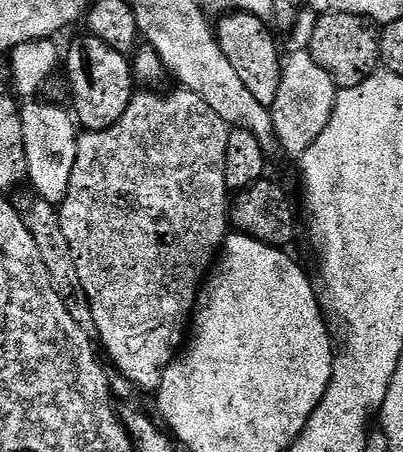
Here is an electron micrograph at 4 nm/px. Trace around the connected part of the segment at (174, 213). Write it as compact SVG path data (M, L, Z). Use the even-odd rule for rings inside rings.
M175 88L172 94L136 93L125 116L121 116L121 120L113 124L113 128L89 130L78 135L76 163L72 179L69 180L67 195L58 207L59 219L65 228L65 236L69 236L69 248L75 250L77 276L81 276L81 284L91 305L95 321L94 331L103 340L103 346L107 349L108 356L115 361L116 368L143 390L158 391L165 368L169 368L169 364L175 361L180 353L189 323L197 309L199 291L212 269L213 260L218 259L223 241L229 233L229 191L225 168L231 133L229 124L221 120L221 116L217 116L217 112L213 112L213 108L209 108L209 104L201 100L201 96L197 96L191 90Z

